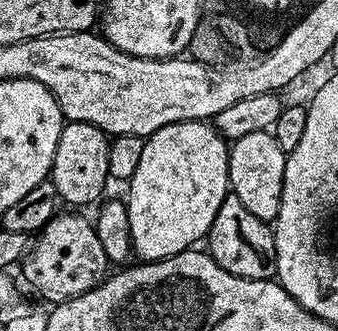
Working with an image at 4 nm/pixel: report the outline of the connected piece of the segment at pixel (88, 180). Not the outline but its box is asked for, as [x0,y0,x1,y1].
[50,121,110,208]

